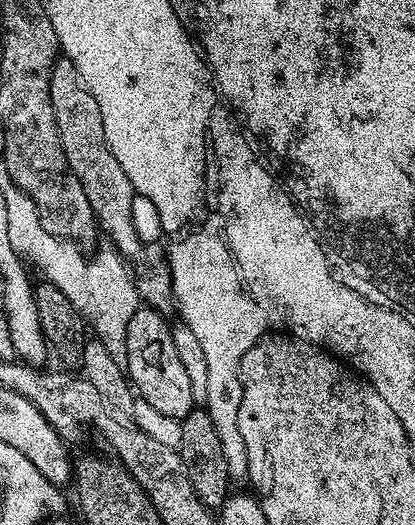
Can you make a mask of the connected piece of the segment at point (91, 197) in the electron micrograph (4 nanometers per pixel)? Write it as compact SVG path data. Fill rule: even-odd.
M58 58L54 62L49 89L63 154L67 158L69 168L77 175L83 186L87 202L91 202L91 210L97 217L100 231L104 235L106 232L109 235L108 243L116 248L126 261L135 265L135 287L138 297L159 313L169 314L169 311L172 313L175 301L173 275L169 273L168 259L163 258L162 249L160 252L157 248L145 248L140 234L133 232L133 200L135 201L133 184L127 178L127 174L123 174L119 158L115 158L115 154L111 154L107 146L107 138L103 134L103 114L99 114L99 102L95 102L95 94L87 90L83 74L79 74L75 62L68 58Z

